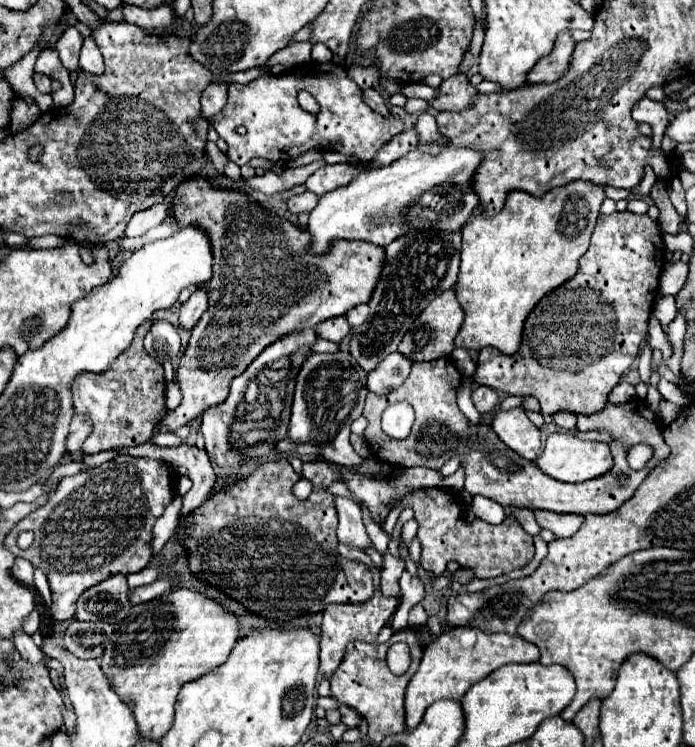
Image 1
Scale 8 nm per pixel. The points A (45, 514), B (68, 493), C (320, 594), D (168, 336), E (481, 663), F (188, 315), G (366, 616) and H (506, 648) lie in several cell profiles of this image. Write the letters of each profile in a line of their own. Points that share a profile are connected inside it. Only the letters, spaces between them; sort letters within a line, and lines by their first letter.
A B
C
D
E H
F
G

